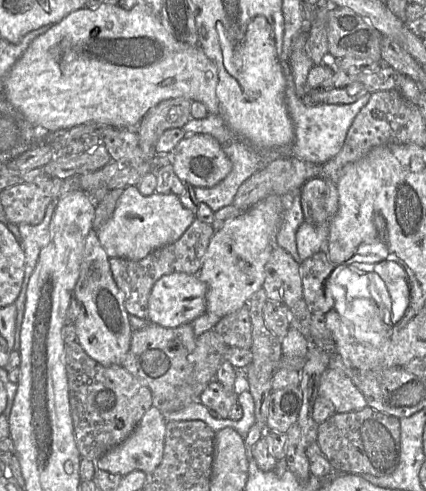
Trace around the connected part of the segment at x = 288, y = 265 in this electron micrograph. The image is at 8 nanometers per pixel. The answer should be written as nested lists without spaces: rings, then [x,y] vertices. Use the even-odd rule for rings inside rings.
[[[277,244],[272,249],[264,273],[263,288],[269,300],[282,302],[291,308],[303,299],[300,263]]]

